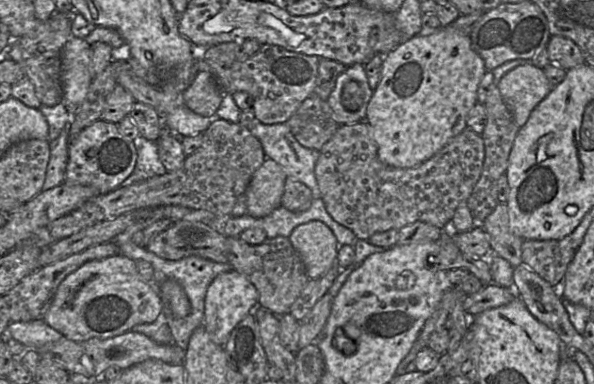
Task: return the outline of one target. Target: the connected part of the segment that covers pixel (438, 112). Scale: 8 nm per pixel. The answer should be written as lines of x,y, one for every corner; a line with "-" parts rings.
451,25
430,35
417,35
398,46
385,58
381,81
367,108
366,121
373,129
380,161
388,166
415,168
432,158
467,127
467,118
477,101
480,81
487,72
483,59
474,51
470,35

